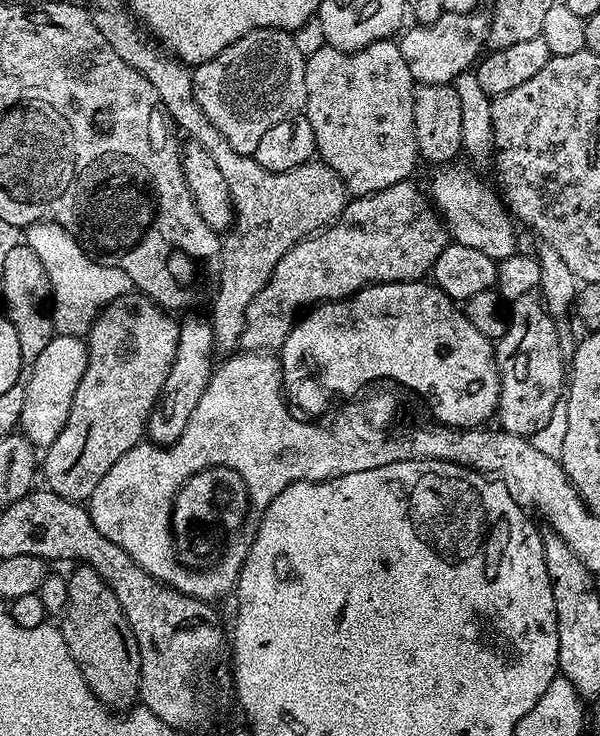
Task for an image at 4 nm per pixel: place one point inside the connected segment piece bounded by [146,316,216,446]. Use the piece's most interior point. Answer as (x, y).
(190, 373)

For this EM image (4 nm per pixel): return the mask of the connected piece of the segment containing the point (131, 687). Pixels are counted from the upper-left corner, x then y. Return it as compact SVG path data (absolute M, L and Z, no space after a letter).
M76 566L72 573L67 573L68 604L65 606L62 619L64 641L82 674L82 678L90 686L92 693L102 704L113 710L128 710L140 699L140 647L130 630L130 622L126 622L126 614L122 614L122 606L118 606L118 598L110 586L93 568Z

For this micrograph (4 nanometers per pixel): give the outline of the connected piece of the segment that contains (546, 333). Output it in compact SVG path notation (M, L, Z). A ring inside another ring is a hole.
M539 295L523 296L511 301L508 329L501 340L495 341L496 368L500 371L499 427L505 432L530 438L546 426L554 404L566 392L566 357L560 352L558 324L544 307Z

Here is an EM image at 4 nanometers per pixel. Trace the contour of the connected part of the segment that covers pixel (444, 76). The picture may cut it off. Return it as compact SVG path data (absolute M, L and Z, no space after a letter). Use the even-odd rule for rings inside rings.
M445 11L438 22L416 24L399 37L402 58L406 58L406 66L410 66L410 74L417 85L452 84L456 76L469 71L477 63L488 38L489 17L480 15L476 12Z

